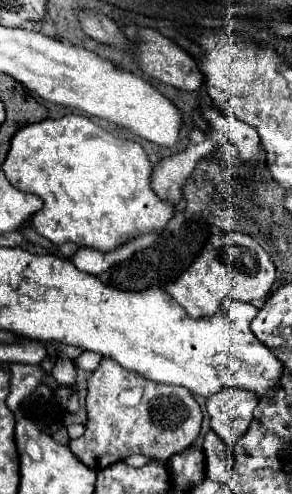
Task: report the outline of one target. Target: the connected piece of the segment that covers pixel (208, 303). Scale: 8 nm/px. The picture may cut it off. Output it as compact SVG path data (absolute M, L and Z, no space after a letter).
M245 232L213 234L201 254L193 264L165 290L179 302L179 306L193 318L211 316L219 310L219 302L225 298L235 298L241 302L251 302L255 298L265 300L275 282L275 264L261 244Z

